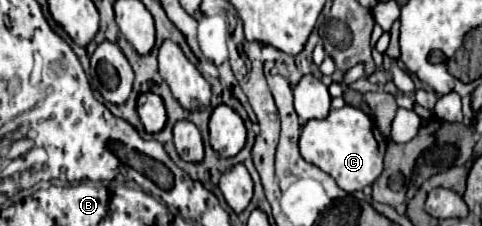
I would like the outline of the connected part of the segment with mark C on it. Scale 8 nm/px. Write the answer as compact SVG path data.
M345 105L341 109L331 109L325 119L311 119L303 125L299 137L301 157L325 173L329 173L337 185L347 191L361 191L371 187L373 181L383 171L383 155L387 149L387 139L379 133L375 123L357 107Z

